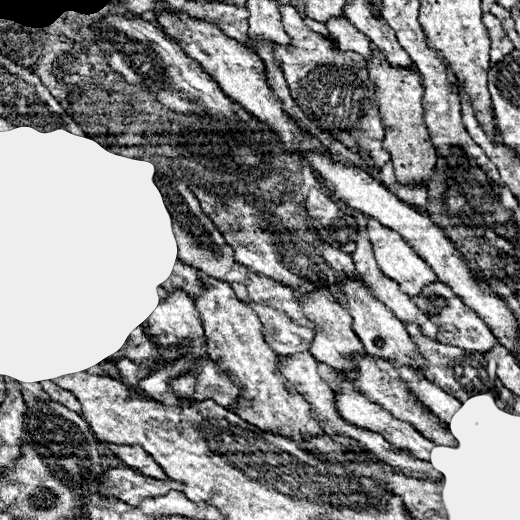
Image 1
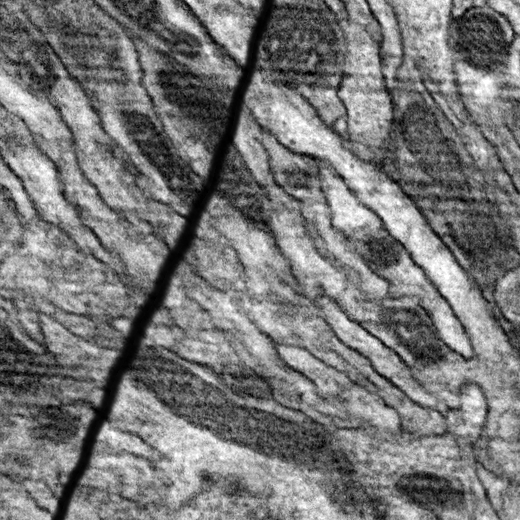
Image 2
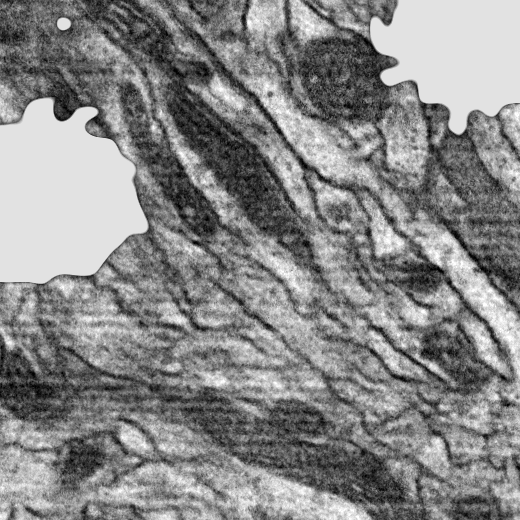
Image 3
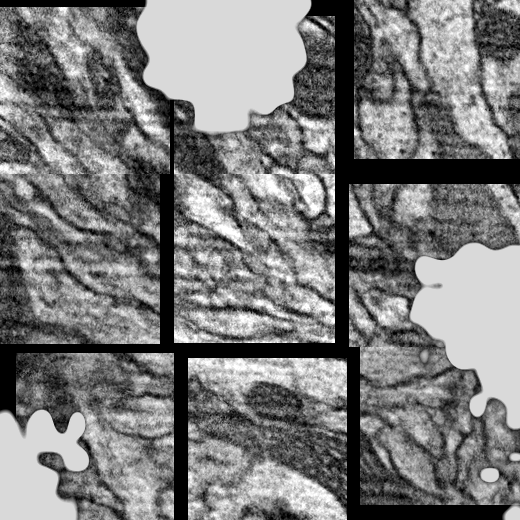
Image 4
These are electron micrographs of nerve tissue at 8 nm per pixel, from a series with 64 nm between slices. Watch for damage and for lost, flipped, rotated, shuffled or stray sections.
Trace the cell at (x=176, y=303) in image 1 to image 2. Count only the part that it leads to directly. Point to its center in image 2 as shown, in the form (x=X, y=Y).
(x=135, y=241)

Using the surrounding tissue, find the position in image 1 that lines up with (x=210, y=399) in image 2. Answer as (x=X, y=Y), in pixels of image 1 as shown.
(x=281, y=462)

